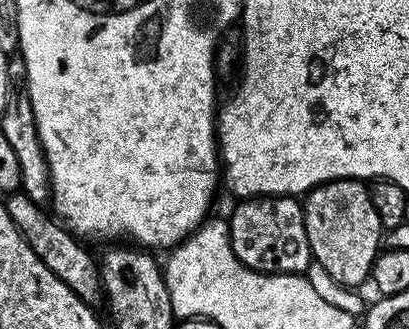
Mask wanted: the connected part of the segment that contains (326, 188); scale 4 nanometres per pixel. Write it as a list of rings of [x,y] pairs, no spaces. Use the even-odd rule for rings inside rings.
[[[356,177],[333,179],[310,189],[301,204],[314,264],[325,267],[325,271],[345,287],[358,290],[363,287],[359,285],[366,286],[385,241],[385,230],[373,207],[373,199],[369,199],[368,186]]]

